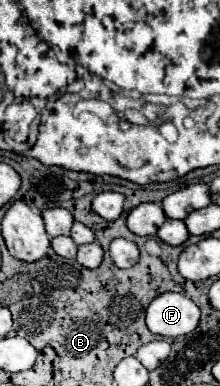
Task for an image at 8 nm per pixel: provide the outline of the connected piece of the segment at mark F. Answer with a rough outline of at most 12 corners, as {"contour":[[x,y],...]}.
{"contour":[[165,292],[147,308],[147,328],[165,338],[199,324],[197,304]]}

